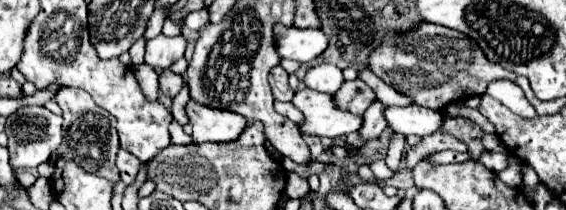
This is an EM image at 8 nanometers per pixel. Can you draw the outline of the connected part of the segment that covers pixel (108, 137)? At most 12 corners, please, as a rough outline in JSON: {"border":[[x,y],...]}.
{"border":[[78,88],[56,94],[62,144],[54,158],[120,178],[116,120]]}

